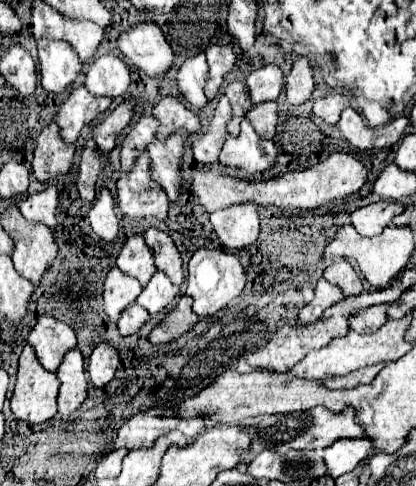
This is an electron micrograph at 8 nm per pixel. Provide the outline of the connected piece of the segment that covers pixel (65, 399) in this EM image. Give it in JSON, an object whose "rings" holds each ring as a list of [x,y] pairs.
{"rings":[[[78,349],[66,351],[56,375],[62,383],[60,393],[58,393],[58,415],[68,417],[86,399],[88,379],[86,379],[86,373],[84,373],[82,353]]]}

